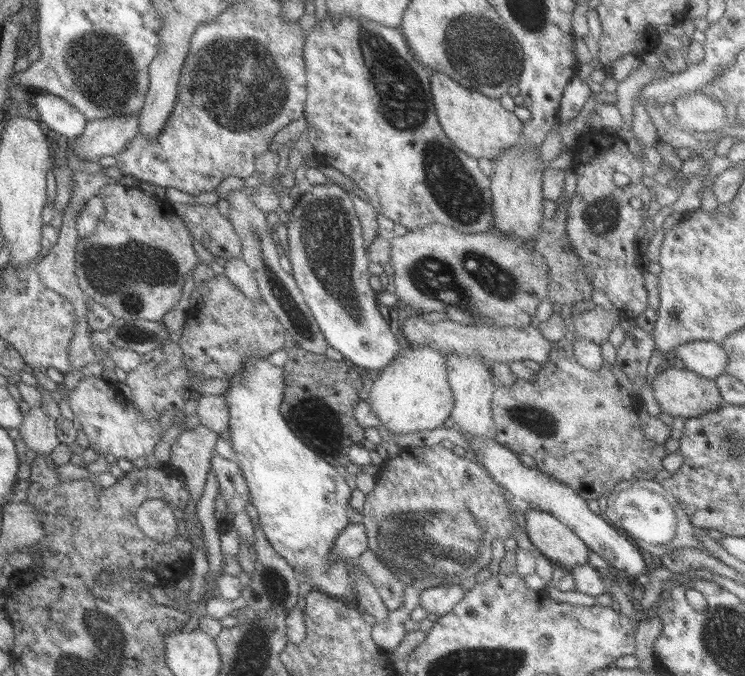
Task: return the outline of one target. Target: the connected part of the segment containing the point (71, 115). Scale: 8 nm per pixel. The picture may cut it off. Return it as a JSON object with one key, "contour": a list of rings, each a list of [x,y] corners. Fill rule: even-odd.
{"contour":[[[41,94],[33,100],[37,111],[37,118],[44,129],[53,130],[65,138],[74,139],[81,134],[84,124],[88,121],[71,104],[53,96]]]}

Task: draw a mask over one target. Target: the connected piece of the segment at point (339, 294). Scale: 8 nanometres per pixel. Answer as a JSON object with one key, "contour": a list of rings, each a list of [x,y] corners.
{"contour":[[[329,180],[321,186],[303,187],[285,226],[289,251],[286,257],[291,264],[290,276],[296,282],[296,287],[325,343],[359,368],[379,370],[388,365],[399,353],[402,353],[402,350],[399,349],[398,341],[389,330],[389,322],[379,314],[376,305],[377,295],[368,283],[371,276],[367,271],[368,260],[365,256],[360,224],[353,212],[349,194]]]}

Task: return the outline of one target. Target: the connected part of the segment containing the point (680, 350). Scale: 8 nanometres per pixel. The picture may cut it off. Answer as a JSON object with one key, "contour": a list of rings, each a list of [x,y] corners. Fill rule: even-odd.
{"contour":[[[694,341],[685,343],[682,346],[677,347],[675,350],[672,350],[672,352],[669,352],[667,362],[676,358],[679,358],[679,360],[683,362],[685,369],[712,381],[725,372],[726,354],[721,348],[721,345],[711,341]]]}

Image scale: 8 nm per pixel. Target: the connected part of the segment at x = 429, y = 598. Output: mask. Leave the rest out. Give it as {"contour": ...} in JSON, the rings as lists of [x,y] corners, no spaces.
{"contour":[[[457,583],[426,588],[420,592],[418,605],[425,608],[427,614],[430,612],[437,616],[447,614],[455,606],[455,603],[460,601],[463,593],[464,588]]]}

